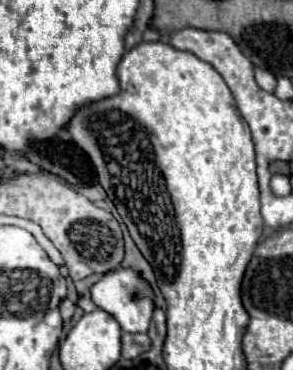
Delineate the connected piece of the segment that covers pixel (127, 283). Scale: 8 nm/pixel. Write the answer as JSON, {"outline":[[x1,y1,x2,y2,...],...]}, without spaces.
{"outline":[[118,267,116,271,106,273,100,281,96,281,90,287,90,295,96,307,104,309,106,313,110,313,122,331,126,333,146,333,154,307,156,307,156,295,148,283,148,279,144,279,138,271,134,271,132,267]]}

